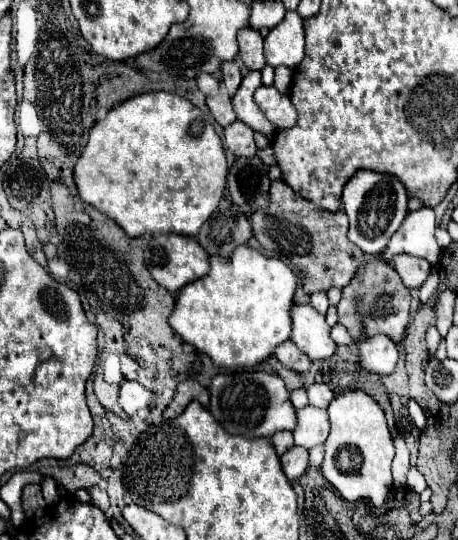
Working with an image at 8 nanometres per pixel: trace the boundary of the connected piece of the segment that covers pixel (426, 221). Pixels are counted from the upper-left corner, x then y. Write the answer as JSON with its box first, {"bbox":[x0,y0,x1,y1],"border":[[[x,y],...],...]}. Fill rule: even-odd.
{"bbox":[382,206,442,266],"border":[[[422,206],[410,212],[398,232],[390,238],[390,244],[386,244],[386,248],[382,250],[382,260],[390,262],[398,254],[410,254],[426,258],[432,266],[436,266],[442,256],[442,248],[436,244],[434,230],[436,220],[432,208]]]}

